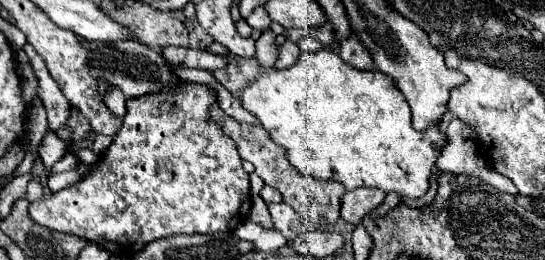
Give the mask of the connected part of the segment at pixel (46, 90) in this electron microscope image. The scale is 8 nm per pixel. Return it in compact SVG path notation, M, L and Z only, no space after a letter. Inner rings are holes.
M27 46L23 48L27 58L29 58L29 64L33 68L33 74L37 78L37 98L43 102L45 110L47 110L47 118L49 118L49 128L51 130L57 130L57 128L63 128L67 118L69 118L69 102L65 100L65 96L61 94L57 82L47 74L47 68L45 64L41 62L41 58L37 56L37 52Z

